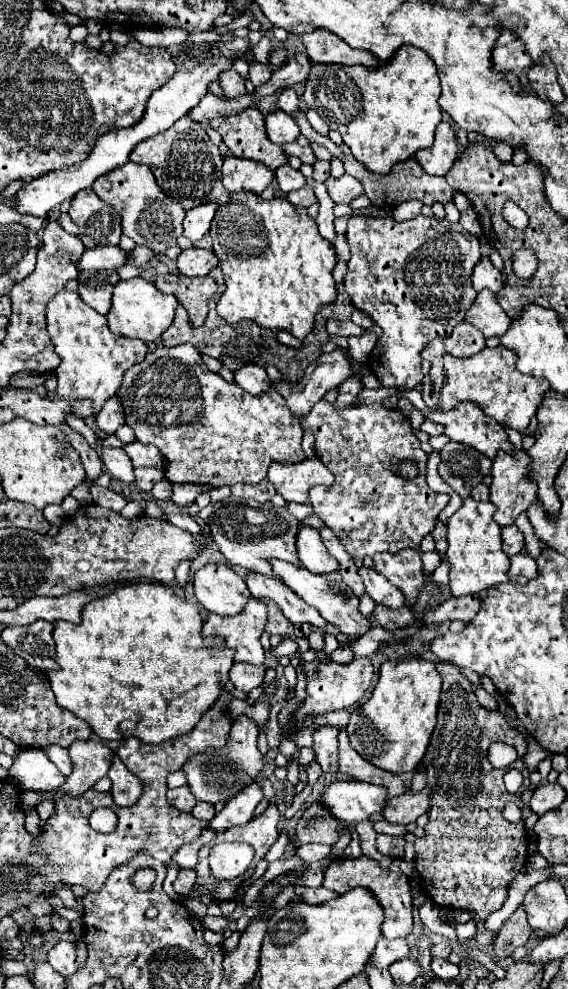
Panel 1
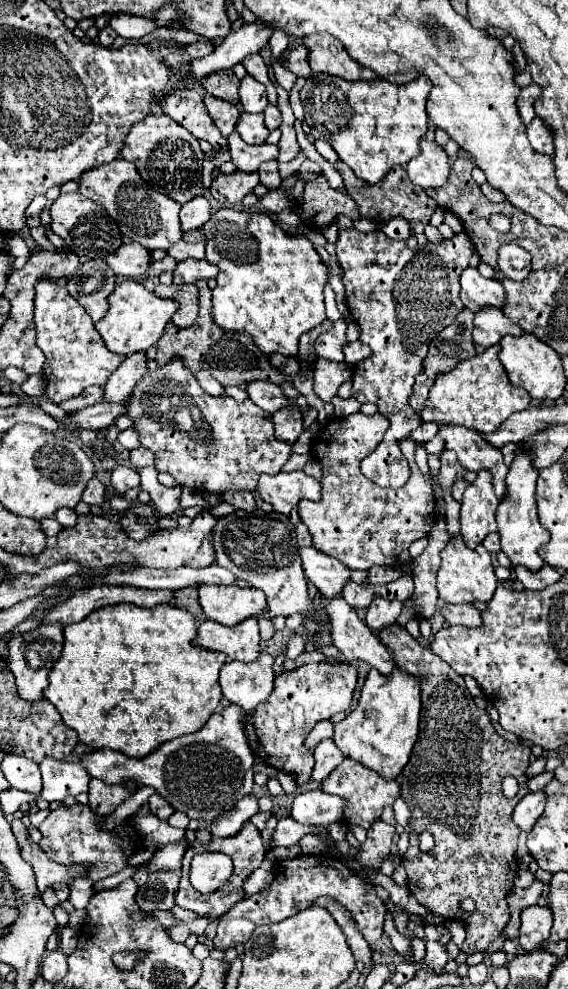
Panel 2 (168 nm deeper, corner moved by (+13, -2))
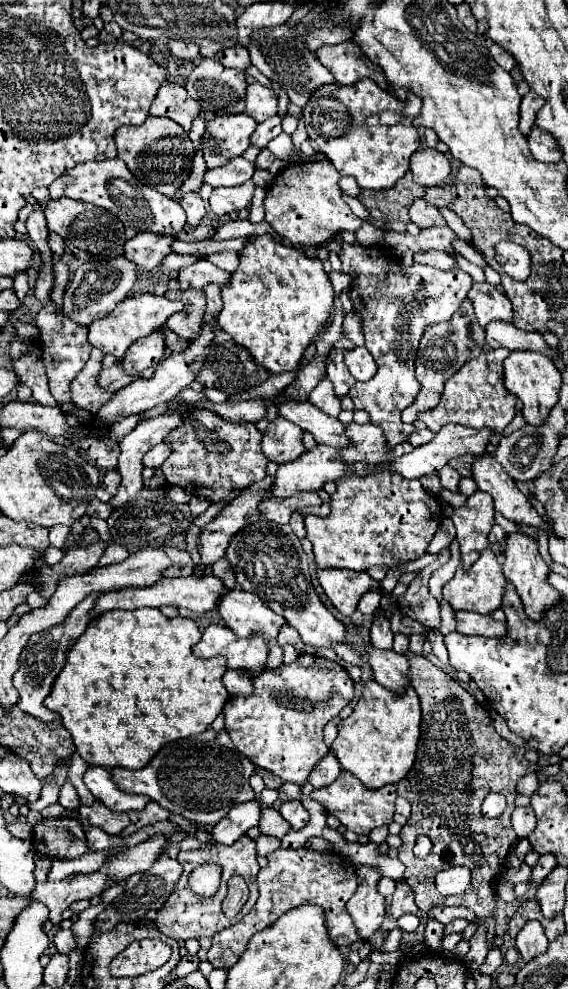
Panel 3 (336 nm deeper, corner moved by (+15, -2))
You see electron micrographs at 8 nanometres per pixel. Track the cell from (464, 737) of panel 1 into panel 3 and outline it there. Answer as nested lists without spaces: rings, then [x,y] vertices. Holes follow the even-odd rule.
[[[406,653],[410,661],[412,687],[422,703],[422,737],[418,745],[418,757],[406,779],[398,783],[398,795],[410,801],[412,815],[402,827],[402,845],[398,847],[398,859],[404,863],[404,879],[414,891],[414,899],[420,911],[430,911],[436,905],[462,905],[476,913],[480,929],[470,941],[470,951],[464,957],[468,969],[478,969],[490,945],[486,941],[486,925],[482,923],[496,911],[494,879],[502,871],[510,847],[518,841],[510,827],[510,815],[514,811],[516,783],[528,773],[536,773],[536,763],[524,759],[524,747],[516,747],[504,741],[492,723],[490,713],[454,679],[442,669],[432,665],[426,657]],[[488,793],[502,793],[508,801],[506,811],[498,819],[486,819],[480,813],[480,805]],[[418,835],[426,835],[432,841],[428,857],[418,859],[412,853]],[[452,865],[466,865],[472,871],[472,885],[464,895],[444,897],[434,885],[438,871]]]

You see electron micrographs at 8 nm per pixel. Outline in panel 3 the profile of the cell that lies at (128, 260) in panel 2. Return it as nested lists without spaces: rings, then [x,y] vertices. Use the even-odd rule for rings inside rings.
[[[138,233],[126,243],[124,255],[136,265],[152,269],[172,251],[174,241],[174,237],[160,237],[158,233]]]

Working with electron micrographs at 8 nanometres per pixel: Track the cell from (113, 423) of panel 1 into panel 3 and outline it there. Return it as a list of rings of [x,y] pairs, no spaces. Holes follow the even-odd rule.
[[[164,327],[136,343],[130,345],[126,357],[122,359],[122,365],[126,369],[126,373],[142,373],[148,367],[154,367],[156,363],[160,363],[164,359]]]

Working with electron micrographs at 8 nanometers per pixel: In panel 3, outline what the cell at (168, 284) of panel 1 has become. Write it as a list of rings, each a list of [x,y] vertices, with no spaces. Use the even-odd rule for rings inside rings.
[[[178,289],[178,291],[166,291],[164,297],[184,303],[184,309],[172,315],[166,327],[176,335],[180,335],[182,339],[188,339],[188,341],[196,339],[200,335],[200,325],[204,321],[202,317],[206,311],[206,295],[200,289],[188,289],[188,291]]]

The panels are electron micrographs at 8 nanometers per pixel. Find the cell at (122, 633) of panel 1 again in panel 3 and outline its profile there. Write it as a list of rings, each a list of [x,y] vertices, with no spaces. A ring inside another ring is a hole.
[[[160,609],[108,611],[92,621],[76,645],[70,647],[66,667],[60,677],[56,677],[44,705],[60,713],[62,725],[70,731],[78,755],[88,765],[142,769],[166,743],[204,733],[222,713],[230,697],[222,683],[222,675],[228,669],[224,657],[198,659],[192,655],[192,645],[196,645],[200,637],[202,633],[196,621],[186,617],[168,619]]]

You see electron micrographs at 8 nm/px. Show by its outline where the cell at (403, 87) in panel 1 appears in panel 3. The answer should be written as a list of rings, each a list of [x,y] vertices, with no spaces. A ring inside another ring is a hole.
[[[360,79],[350,87],[324,85],[304,107],[304,125],[308,137],[318,143],[318,149],[340,175],[354,177],[362,189],[380,191],[394,187],[396,181],[406,175],[412,153],[420,149],[420,135],[412,125],[412,119],[420,111],[420,103],[416,95],[408,95],[404,103],[370,79]],[[382,111],[396,113],[398,123],[390,127],[380,125],[378,117]]]

